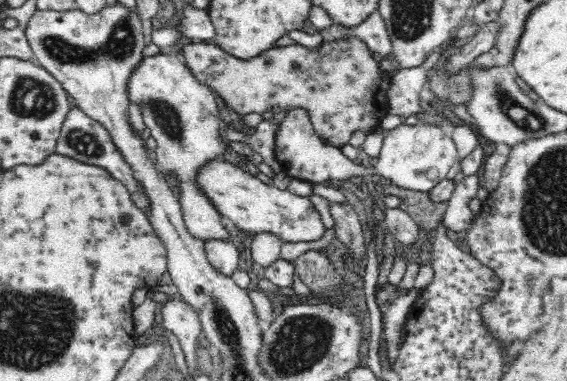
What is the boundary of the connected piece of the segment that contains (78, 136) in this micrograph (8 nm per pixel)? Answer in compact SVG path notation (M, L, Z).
M71 107L68 109L61 126L61 135L58 138L56 152L65 157L71 157L87 165L97 166L110 173L115 179L125 184L131 195L134 194L135 185L131 178L129 169L118 153L115 152L114 145L110 140L110 135L101 125L95 124L91 118L87 117L80 108Z

